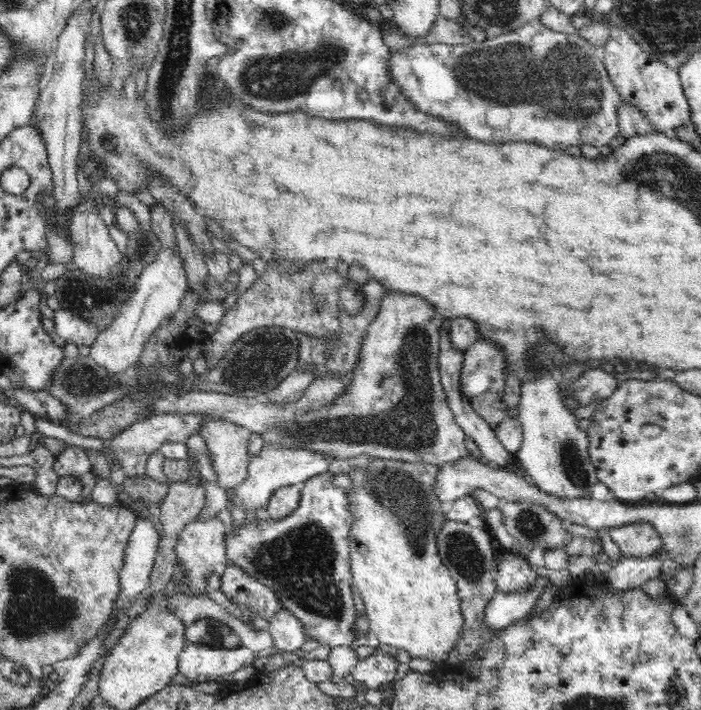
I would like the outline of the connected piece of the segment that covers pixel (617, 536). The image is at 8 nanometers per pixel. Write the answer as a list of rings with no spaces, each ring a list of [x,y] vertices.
[[[636,522],[636,524],[616,526],[616,528],[609,529],[609,534],[614,542],[613,544],[619,546],[624,557],[644,559],[646,556],[661,553],[662,539],[649,522]]]

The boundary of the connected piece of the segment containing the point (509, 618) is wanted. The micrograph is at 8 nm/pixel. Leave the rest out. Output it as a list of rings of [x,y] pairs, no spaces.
[[[537,576],[532,588],[514,593],[496,591],[486,605],[483,626],[492,632],[505,629],[510,623],[523,619],[533,610],[544,588],[551,585],[548,577]]]

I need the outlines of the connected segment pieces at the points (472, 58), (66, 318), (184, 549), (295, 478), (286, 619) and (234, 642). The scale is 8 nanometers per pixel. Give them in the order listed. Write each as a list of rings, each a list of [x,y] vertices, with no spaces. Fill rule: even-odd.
[[[540,22],[524,24],[518,31],[504,33],[500,36],[486,39],[484,42],[472,41],[464,45],[447,45],[444,43],[420,43],[401,48],[399,51],[392,51],[389,56],[389,75],[400,89],[401,95],[413,104],[420,112],[431,114],[437,119],[441,118],[446,122],[457,124],[461,130],[470,138],[485,143],[515,143],[525,142],[544,145],[545,147],[566,151],[569,146],[581,146],[592,144],[592,146],[606,146],[619,134],[619,122],[617,115],[618,105],[622,102],[618,89],[610,80],[608,71],[604,66],[603,59],[597,47],[591,45],[580,34],[564,34],[554,32]]]
[[[62,308],[54,312],[53,321],[56,333],[75,345],[91,346],[99,333],[96,323]]]
[[[215,516],[207,521],[200,521],[196,518],[194,522],[186,524],[182,534],[178,536],[175,551],[177,554],[178,568],[183,577],[183,586],[189,593],[200,592],[204,593],[206,588],[210,588],[208,584],[208,576],[216,574],[221,576],[228,566],[226,558],[226,532],[228,528]],[[185,570],[185,571],[183,571]]]
[[[264,446],[256,456],[252,456],[248,463],[248,476],[246,480],[234,489],[232,498],[234,505],[242,511],[267,508],[268,502],[279,489],[284,486],[302,485],[306,480],[328,471],[329,464],[334,458],[329,458],[319,452],[310,452],[301,448],[274,448]]]
[[[288,609],[278,610],[269,620],[268,627],[274,639],[274,654],[277,652],[299,652],[306,643],[304,626]]]
[[[210,618],[194,620],[194,624],[185,627],[186,642],[204,643],[213,647],[234,649],[242,646],[237,634],[222,622]]]

